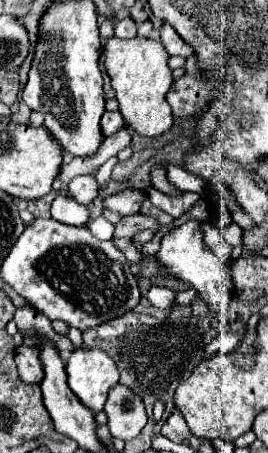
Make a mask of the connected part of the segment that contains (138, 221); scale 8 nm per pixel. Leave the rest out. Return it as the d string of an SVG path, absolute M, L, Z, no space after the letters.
M133 214L133 216L123 216L121 222L115 226L115 236L129 236L133 238L141 230L151 230L153 234L159 232L159 222L155 218L143 216L143 214Z

